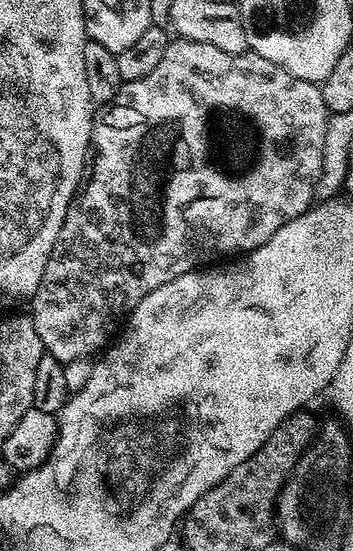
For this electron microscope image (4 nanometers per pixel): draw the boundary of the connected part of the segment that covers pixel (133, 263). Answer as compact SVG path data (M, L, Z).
M171 39L168 50L164 50L164 58L160 58L160 63L153 68L152 74L125 81L113 100L94 117L94 130L90 133L92 167L89 169L88 179L64 218L64 226L44 266L40 286L32 297L32 319L36 326L36 334L40 334L45 355L61 360L63 364L93 357L99 350L107 347L111 339L109 336L114 332L114 323L118 319L119 323L145 296L152 294L152 290L203 266L213 265L223 258L234 258L239 254L254 252L260 246L264 246L264 242L268 242L268 238L272 238L272 234L276 234L280 226L304 214L316 200L314 187L324 166L327 119L326 103L319 85L304 82L304 78L288 74L288 70L278 68L272 62L260 58L260 54L249 50L240 54L228 54L228 50L208 46L208 42Z

